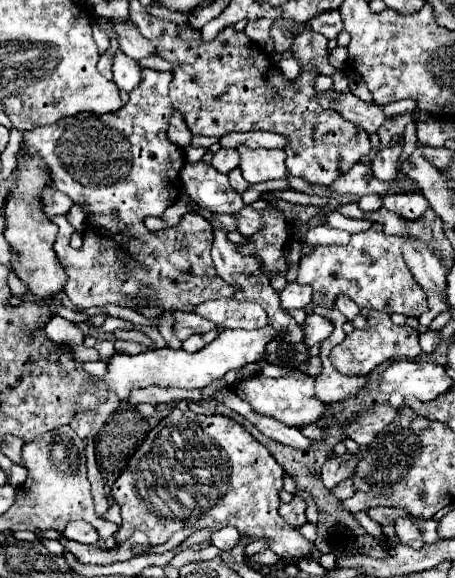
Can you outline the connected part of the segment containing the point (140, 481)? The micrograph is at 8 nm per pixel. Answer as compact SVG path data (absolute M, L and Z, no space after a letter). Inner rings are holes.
M174 408L156 428L150 430L142 446L130 458L126 470L112 486L112 496L122 508L122 526L118 530L116 542L124 542L134 530L146 532L148 540L164 544L170 540L172 532L194 526L220 530L224 526L236 526L240 536L250 536L252 540L268 538L270 548L284 560L296 562L312 556L314 544L306 540L294 526L284 522L278 514L278 492L284 488L284 470L272 458L272 454L254 440L246 428L226 416L204 416L190 410L182 412Z

